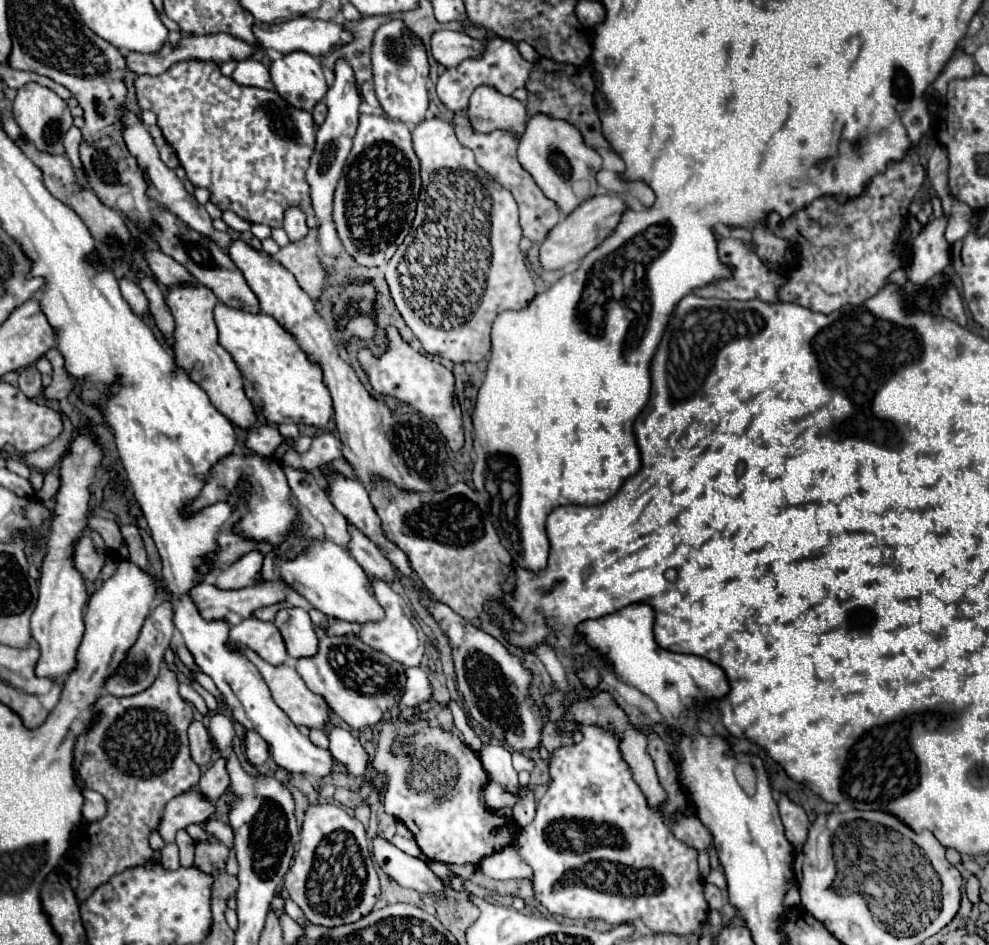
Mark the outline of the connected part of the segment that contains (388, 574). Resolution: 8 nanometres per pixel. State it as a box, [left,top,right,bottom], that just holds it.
[348,523,394,581]

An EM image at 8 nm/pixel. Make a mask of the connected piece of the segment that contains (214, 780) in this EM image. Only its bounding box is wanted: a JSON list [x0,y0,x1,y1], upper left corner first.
[196,759,228,803]

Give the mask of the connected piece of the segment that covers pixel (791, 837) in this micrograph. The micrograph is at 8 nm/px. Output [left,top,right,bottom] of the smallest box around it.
[778,795,810,847]

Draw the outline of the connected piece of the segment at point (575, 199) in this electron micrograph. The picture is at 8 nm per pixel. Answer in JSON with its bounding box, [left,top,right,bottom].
[518,113,602,213]

